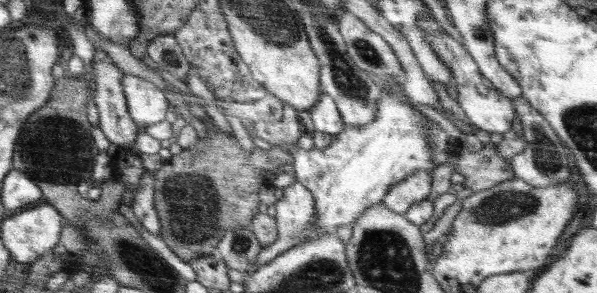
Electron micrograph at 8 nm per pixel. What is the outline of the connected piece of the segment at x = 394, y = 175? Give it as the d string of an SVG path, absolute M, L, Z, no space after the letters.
M381 89L381 97L377 104L376 118L370 123L356 128L355 126L345 127L332 139L332 143L324 150L298 150L296 148L296 140L304 133L304 127L301 125L298 112L288 103L283 103L283 117L275 123L266 121L254 121L254 132L258 138L282 148L282 151L289 152L293 157L292 166L294 166L294 176L296 181L305 186L313 199L316 201L316 221L310 227L310 234L299 242L300 245L304 241L317 239L317 236L336 233L339 226L353 225L365 214L374 204L378 204L385 199L390 190L400 184L402 180L406 180L408 176L412 176L414 172L421 170L430 170L432 162L434 162L434 149L426 146L426 136L424 136L424 128L420 126L420 118L422 114L412 110L406 99L398 97L398 95L384 91Z

